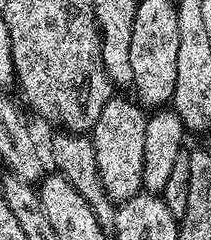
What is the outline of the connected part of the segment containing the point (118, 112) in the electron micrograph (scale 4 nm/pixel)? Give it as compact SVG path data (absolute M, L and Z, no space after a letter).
M109 97L91 131L99 180L107 196L117 204L131 200L131 196L143 190L143 147L147 137L147 114L132 97L129 98Z

